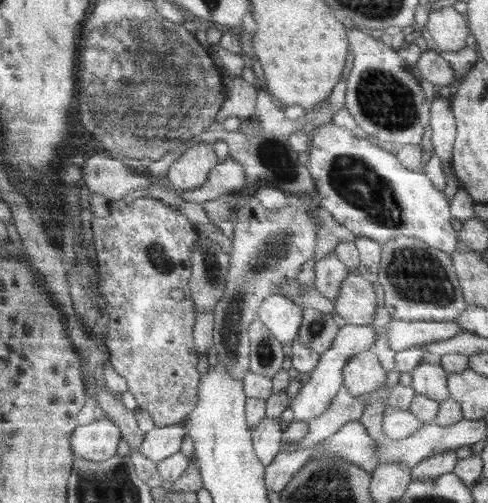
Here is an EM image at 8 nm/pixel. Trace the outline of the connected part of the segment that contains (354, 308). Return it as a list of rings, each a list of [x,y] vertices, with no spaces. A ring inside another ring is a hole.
[[[351,273],[335,300],[336,313],[346,324],[366,326],[374,322],[378,310],[378,295],[374,283],[361,274]]]

